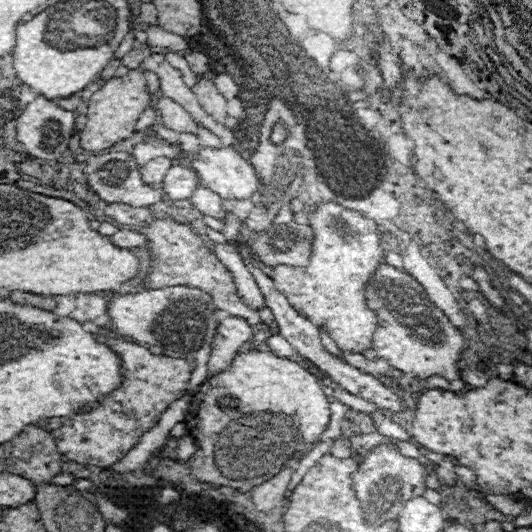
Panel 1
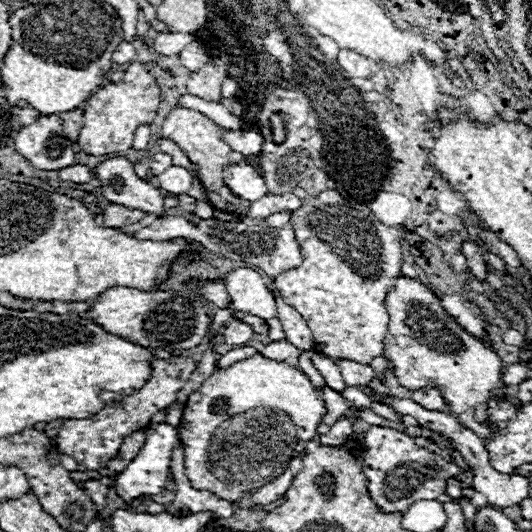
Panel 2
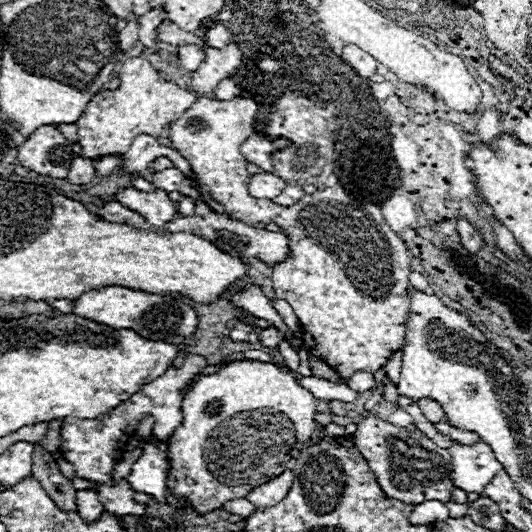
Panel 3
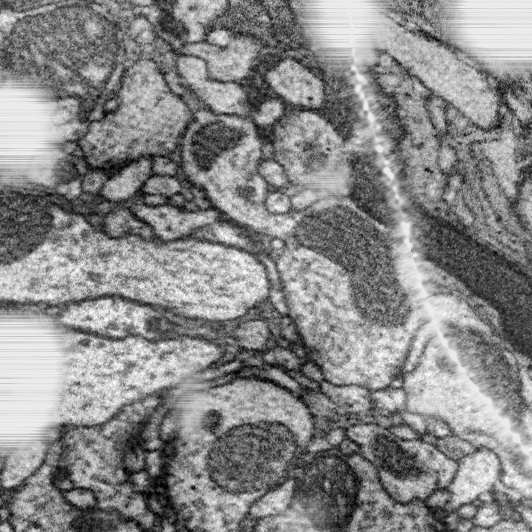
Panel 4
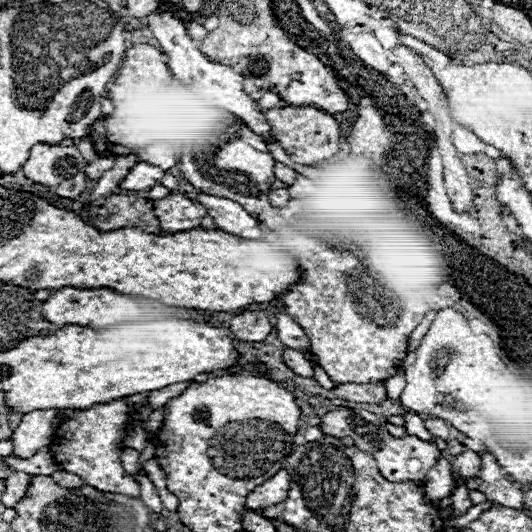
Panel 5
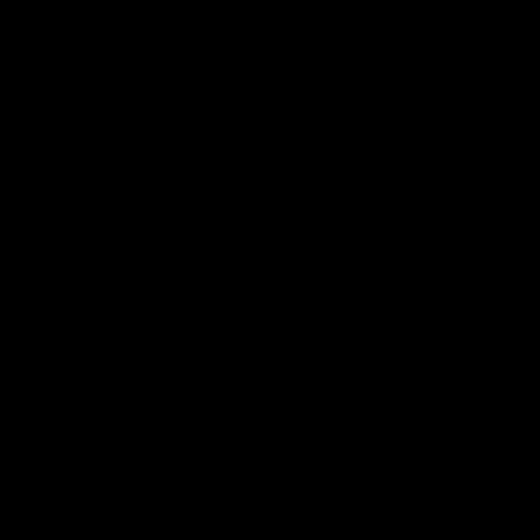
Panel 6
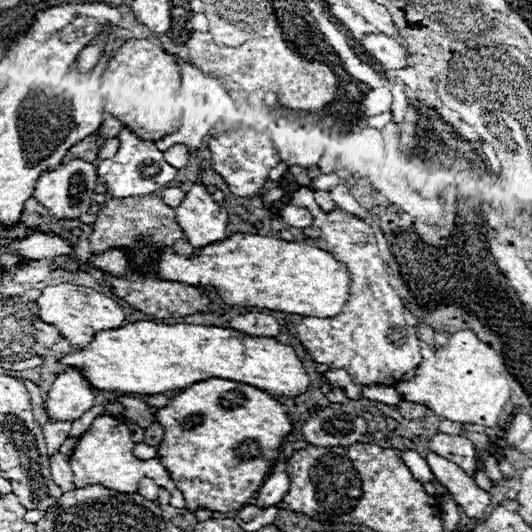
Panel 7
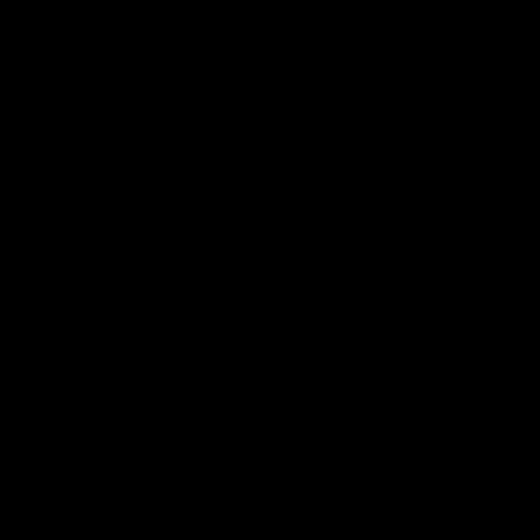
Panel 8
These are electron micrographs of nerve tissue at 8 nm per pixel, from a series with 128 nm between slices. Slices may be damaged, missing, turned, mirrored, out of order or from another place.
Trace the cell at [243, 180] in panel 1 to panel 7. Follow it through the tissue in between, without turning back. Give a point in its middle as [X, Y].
[299, 218]

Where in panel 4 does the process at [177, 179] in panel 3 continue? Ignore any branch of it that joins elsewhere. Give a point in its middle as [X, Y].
[167, 186]

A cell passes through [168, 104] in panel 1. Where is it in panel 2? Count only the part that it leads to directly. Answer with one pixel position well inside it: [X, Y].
[200, 138]

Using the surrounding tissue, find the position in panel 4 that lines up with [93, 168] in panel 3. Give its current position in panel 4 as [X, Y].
[97, 178]

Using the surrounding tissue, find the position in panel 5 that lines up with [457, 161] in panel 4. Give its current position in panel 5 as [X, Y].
[461, 171]

